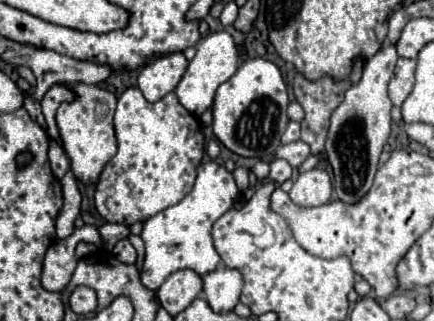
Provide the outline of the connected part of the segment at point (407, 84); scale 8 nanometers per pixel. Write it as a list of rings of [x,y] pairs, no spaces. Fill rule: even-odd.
[[[398,59],[394,75],[392,75],[390,85],[388,85],[388,95],[390,95],[392,105],[400,107],[406,101],[406,97],[412,93],[414,69],[416,69],[414,59]]]

